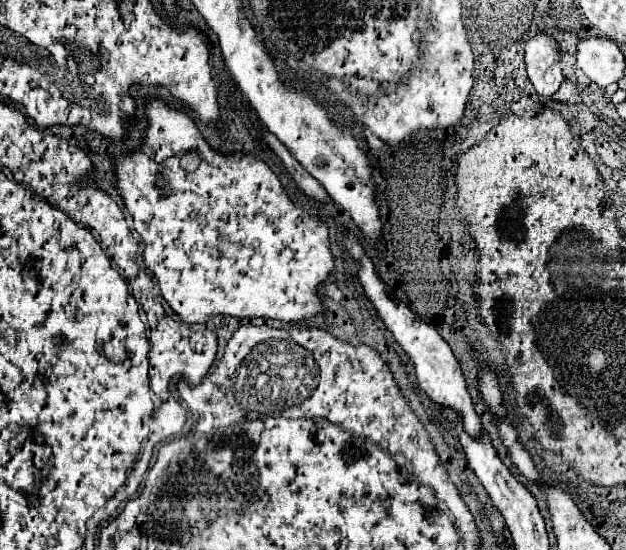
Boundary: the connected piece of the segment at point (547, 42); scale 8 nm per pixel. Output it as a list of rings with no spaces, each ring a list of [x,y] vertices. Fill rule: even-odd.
[[[540,32],[532,36],[524,46],[524,62],[528,78],[540,96],[552,96],[564,78],[574,78],[574,74],[562,76],[560,48],[552,36]]]

